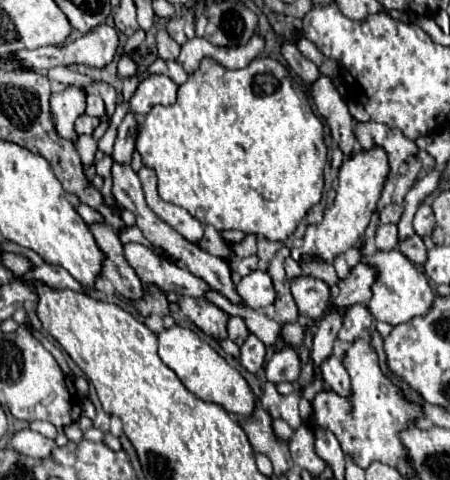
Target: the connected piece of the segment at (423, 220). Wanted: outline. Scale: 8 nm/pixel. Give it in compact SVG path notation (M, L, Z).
M422 203L416 211L416 217L414 217L414 231L420 235L420 237L428 237L432 235L432 229L434 229L434 213L432 213L432 207Z

